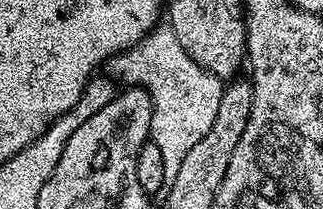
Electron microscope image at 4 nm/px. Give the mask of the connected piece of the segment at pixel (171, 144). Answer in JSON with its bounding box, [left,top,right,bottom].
[105,26,225,185]

